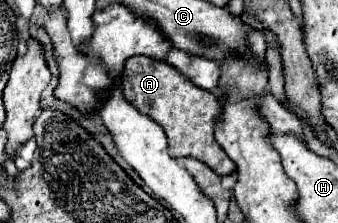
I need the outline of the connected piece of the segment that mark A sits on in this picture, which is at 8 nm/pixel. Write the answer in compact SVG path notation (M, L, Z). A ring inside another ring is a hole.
M144 55L128 59L122 73L122 93L124 99L134 105L142 115L152 117L164 127L168 135L170 155L174 159L184 159L190 155L210 165L218 175L230 175L236 169L232 165L232 159L220 149L214 139L214 117L218 117L222 111L218 97L196 87L170 63L148 59Z

